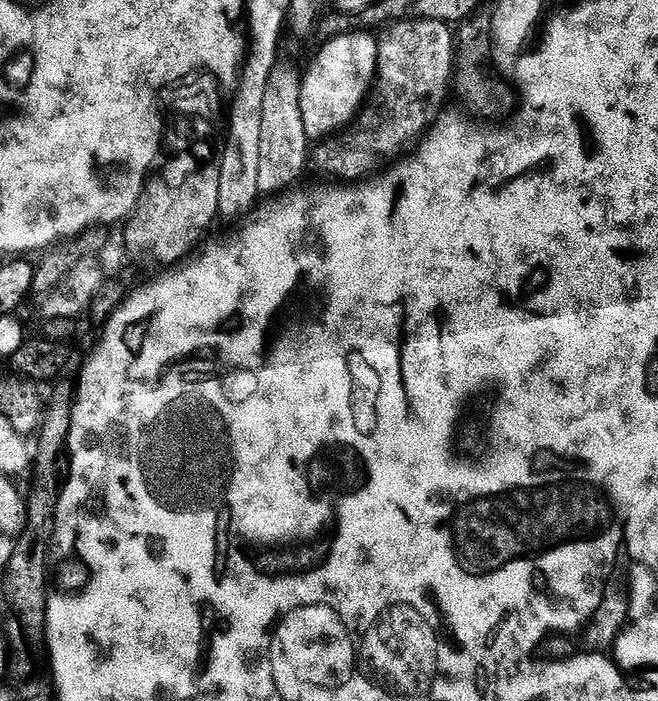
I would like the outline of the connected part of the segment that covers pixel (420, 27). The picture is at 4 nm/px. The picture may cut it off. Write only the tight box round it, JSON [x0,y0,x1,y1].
[346,20,452,156]

